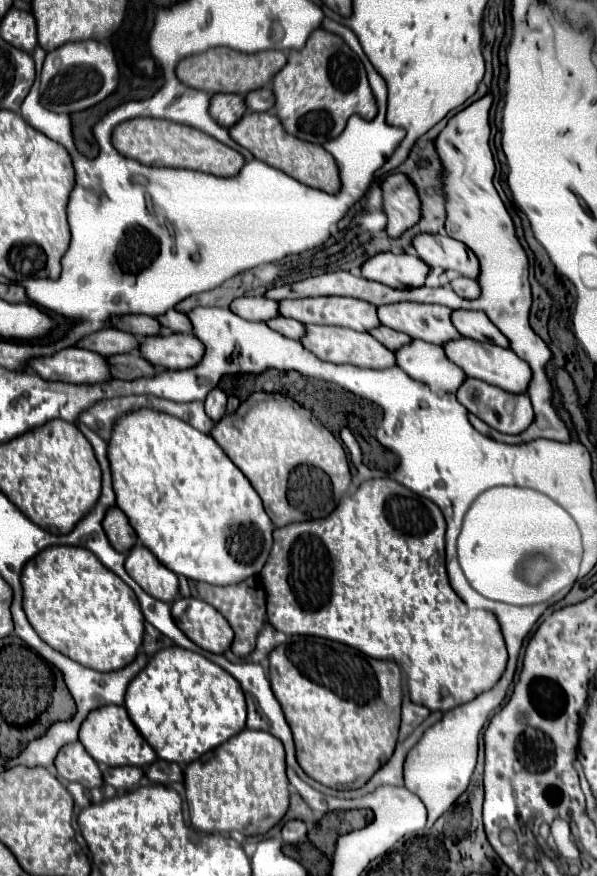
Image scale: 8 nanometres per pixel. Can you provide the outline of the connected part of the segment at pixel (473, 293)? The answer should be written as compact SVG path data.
M458 276L450 282L450 288L462 296L462 298L478 298L480 296L480 286L476 280L472 278L464 278L464 276Z

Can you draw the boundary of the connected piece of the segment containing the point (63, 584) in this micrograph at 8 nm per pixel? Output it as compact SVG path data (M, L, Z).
M48 546L22 568L22 608L42 640L100 672L120 670L138 652L144 616L134 592L82 546Z

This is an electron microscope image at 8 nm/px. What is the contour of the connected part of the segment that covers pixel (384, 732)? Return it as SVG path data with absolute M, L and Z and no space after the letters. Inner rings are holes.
M290 636L288 642L278 644L268 654L268 660L268 680L292 730L300 768L312 780L328 788L360 788L376 772L376 768L390 758L396 744L402 700L400 666L390 660L370 658L346 644L314 636Z

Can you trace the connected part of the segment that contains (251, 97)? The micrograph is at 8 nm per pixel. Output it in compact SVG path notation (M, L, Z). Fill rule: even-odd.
M264 86L264 88L258 88L258 90L248 92L246 94L246 108L248 110L256 110L256 112L270 110L272 108L272 102L270 102L270 86Z

